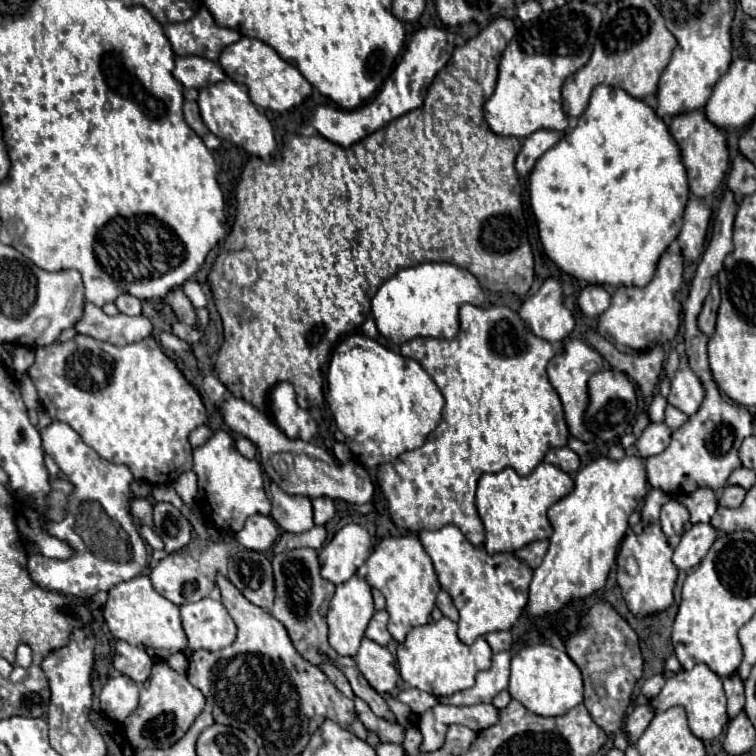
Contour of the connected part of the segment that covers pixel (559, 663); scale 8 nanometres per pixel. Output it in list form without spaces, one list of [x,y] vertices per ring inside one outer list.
[[[551,644],[523,646],[511,660],[509,694],[529,712],[539,716],[561,716],[583,702],[583,680],[575,662],[563,648]]]

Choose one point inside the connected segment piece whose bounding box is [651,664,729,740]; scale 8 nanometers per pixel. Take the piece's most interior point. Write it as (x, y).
(699, 690)

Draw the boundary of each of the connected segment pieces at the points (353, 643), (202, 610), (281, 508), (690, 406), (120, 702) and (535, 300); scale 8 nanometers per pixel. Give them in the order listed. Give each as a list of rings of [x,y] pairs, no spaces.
[[[351,576],[347,582],[343,582],[335,588],[335,594],[333,594],[331,606],[329,606],[329,614],[327,614],[327,624],[329,624],[329,644],[335,648],[337,654],[341,654],[341,656],[357,654],[361,640],[365,636],[367,624],[373,614],[375,614],[375,606],[373,606],[371,586],[365,580]]]
[[[203,598],[181,606],[181,622],[187,636],[187,650],[221,650],[231,646],[237,634],[235,622],[217,600]]]
[[[275,482],[269,486],[269,496],[271,496],[271,518],[279,524],[281,530],[285,532],[305,532],[311,530],[313,524],[313,508],[311,508],[311,498],[307,496],[293,496],[285,494]]]
[[[679,342],[676,350],[681,356],[681,364],[677,374],[671,380],[671,392],[667,396],[667,402],[671,406],[675,406],[677,410],[685,412],[687,416],[695,414],[703,402],[703,386],[699,382],[699,378],[693,374],[693,370],[689,370],[687,358],[685,358],[685,345]]]
[[[129,676],[111,678],[101,690],[101,710],[117,722],[123,722],[137,708],[139,688]]]
[[[547,278],[537,294],[523,302],[519,314],[525,318],[525,322],[529,322],[531,330],[539,338],[545,338],[553,344],[569,338],[575,328],[575,318],[563,304],[561,282],[555,278]]]

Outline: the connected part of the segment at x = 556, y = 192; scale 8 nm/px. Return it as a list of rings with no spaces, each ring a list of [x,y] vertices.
[[[599,84],[577,126],[537,160],[531,176],[529,194],[533,188],[533,214],[541,230],[541,244],[563,272],[603,286],[649,284],[659,256],[681,230],[683,210],[689,200],[681,150],[669,134],[667,124],[649,104],[629,96],[621,88]]]

